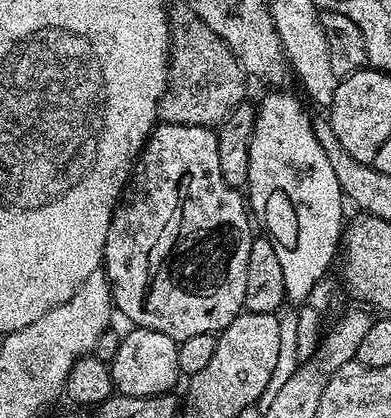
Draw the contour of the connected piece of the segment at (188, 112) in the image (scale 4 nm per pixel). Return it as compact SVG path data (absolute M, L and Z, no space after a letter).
M187 16L187 20L175 19L170 29L168 83L158 104L158 120L163 124L214 128L247 99L248 77L227 44L200 17Z

